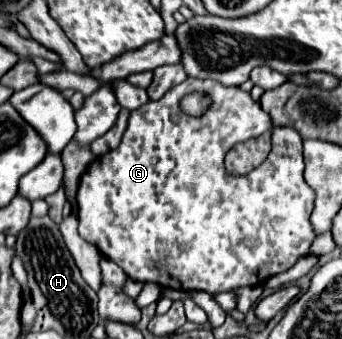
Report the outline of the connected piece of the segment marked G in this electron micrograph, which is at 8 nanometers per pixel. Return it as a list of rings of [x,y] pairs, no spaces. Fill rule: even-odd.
[[[187,78],[185,82],[177,84],[175,88],[171,88],[159,102],[147,102],[145,106],[137,108],[131,112],[131,118],[129,118],[129,126],[123,134],[123,140],[121,144],[95,158],[87,172],[81,176],[79,180],[79,190],[77,190],[77,220],[79,220],[79,236],[83,240],[87,240],[89,244],[97,246],[99,252],[113,260],[117,266],[123,268],[123,272],[133,278],[133,280],[139,280],[139,282],[155,282],[163,288],[175,288],[175,290],[205,290],[205,292],[229,292],[233,288],[243,288],[243,286],[261,286],[267,278],[279,274],[279,272],[285,272],[289,270],[299,258],[305,258],[305,256],[311,256],[311,250],[309,246],[313,244],[313,238],[317,238],[311,222],[309,222],[309,216],[313,212],[313,190],[305,184],[303,180],[303,138],[293,130],[293,128],[273,128],[271,130],[271,142],[273,142],[273,148],[267,156],[267,160],[255,168],[253,172],[245,174],[245,176],[233,176],[225,170],[225,154],[237,144],[237,142],[245,142],[249,138],[255,138],[255,136],[261,136],[261,132],[267,132],[271,128],[271,118],[267,112],[263,112],[263,108],[259,106],[259,102],[255,102],[249,92],[243,92],[239,86],[221,86],[219,82],[213,82],[213,80],[197,80],[197,78]],[[189,92],[207,92],[209,98],[211,98],[211,108],[207,110],[205,116],[201,118],[191,118],[191,116],[185,116],[179,108],[179,100],[189,94]]]

